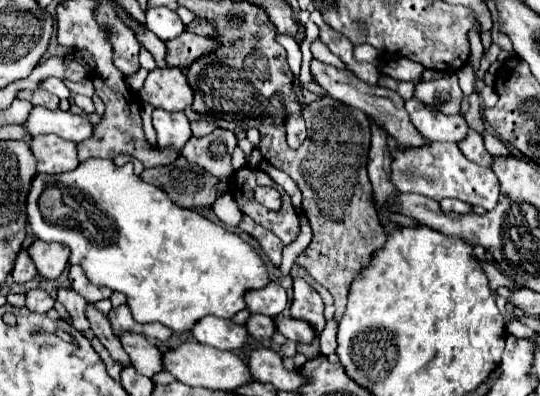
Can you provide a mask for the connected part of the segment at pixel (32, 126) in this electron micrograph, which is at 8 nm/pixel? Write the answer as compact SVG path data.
M32 108L24 128L30 132L30 136L38 134L56 134L64 140L72 140L80 144L82 140L92 138L92 124L88 118L72 112L62 110L46 110L46 108Z

